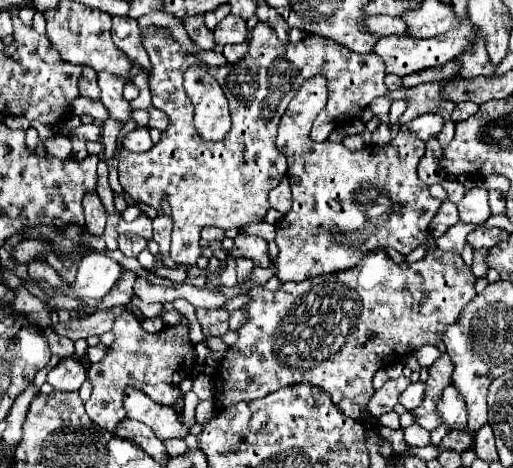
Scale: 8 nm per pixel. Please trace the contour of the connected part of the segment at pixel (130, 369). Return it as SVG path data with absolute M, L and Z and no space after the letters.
M125 311L115 319L111 331L115 333L115 343L107 349L107 355L99 363L89 367L93 393L85 403L85 409L91 421L103 431L115 433L119 423L127 419L123 409L123 395L127 387L139 389L155 403L167 405L179 413L181 407L177 407L177 399L183 397L179 385L187 375L191 375L195 367L193 341L189 339L189 321L183 317L177 325L169 325L159 333L147 333L133 313Z

